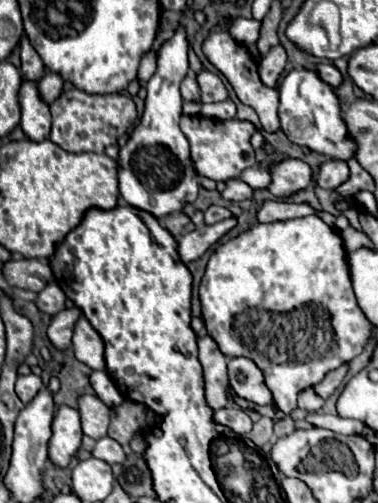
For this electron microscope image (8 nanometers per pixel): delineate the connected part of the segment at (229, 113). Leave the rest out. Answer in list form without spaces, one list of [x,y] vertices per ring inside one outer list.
[[[223,100],[223,102],[215,102],[215,104],[203,104],[201,114],[207,118],[217,118],[217,120],[233,118],[235,116],[235,104],[231,100]]]

